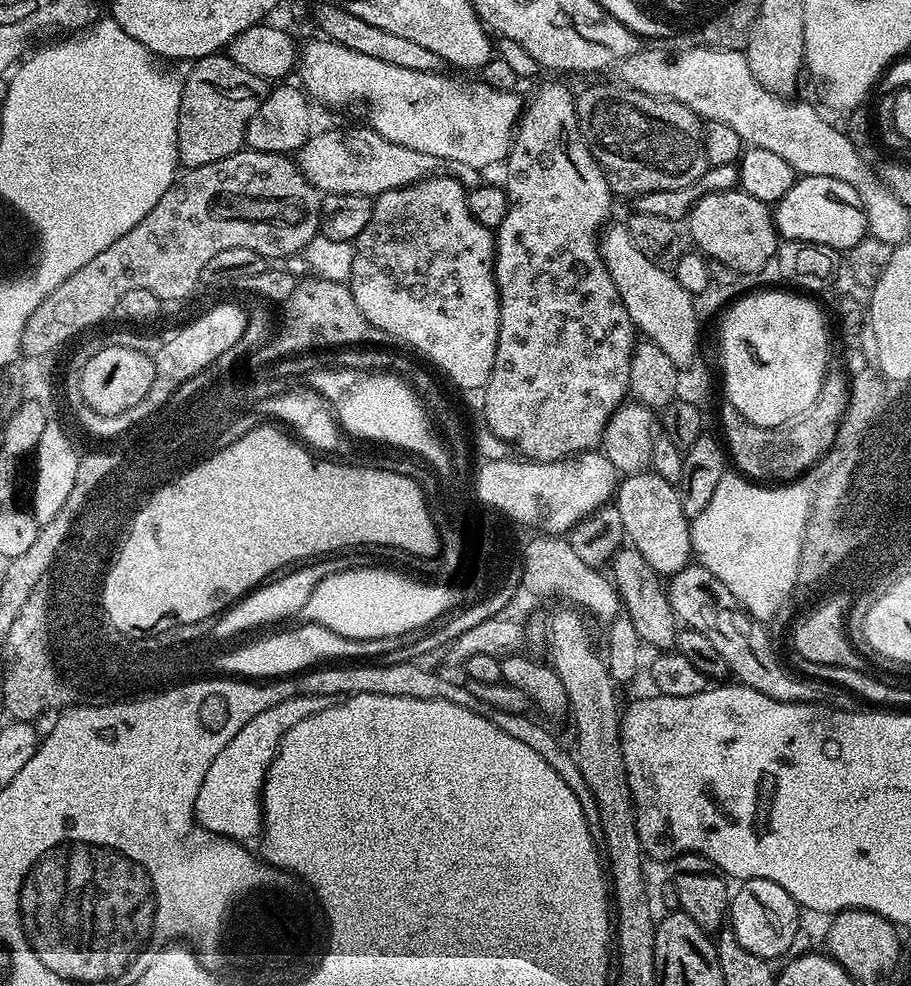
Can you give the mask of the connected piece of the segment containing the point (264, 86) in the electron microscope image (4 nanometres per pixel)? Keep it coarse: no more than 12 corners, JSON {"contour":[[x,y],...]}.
{"contour":[[227,54],[182,80],[185,169],[241,151],[269,81]]}

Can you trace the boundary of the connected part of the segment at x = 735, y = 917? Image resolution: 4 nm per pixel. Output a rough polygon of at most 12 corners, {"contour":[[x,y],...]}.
{"contour":[[745,880],[730,931],[750,954],[784,956],[801,909],[778,882]]}

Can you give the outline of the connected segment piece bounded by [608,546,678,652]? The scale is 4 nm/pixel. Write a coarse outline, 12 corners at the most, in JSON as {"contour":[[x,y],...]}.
{"contour":[[634,548],[608,568],[641,643],[673,649],[678,621],[661,577]]}

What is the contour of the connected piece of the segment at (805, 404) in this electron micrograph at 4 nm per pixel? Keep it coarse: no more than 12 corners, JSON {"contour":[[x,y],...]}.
{"contour":[[742,297],[720,324],[724,392],[759,428],[820,396],[815,299]]}

